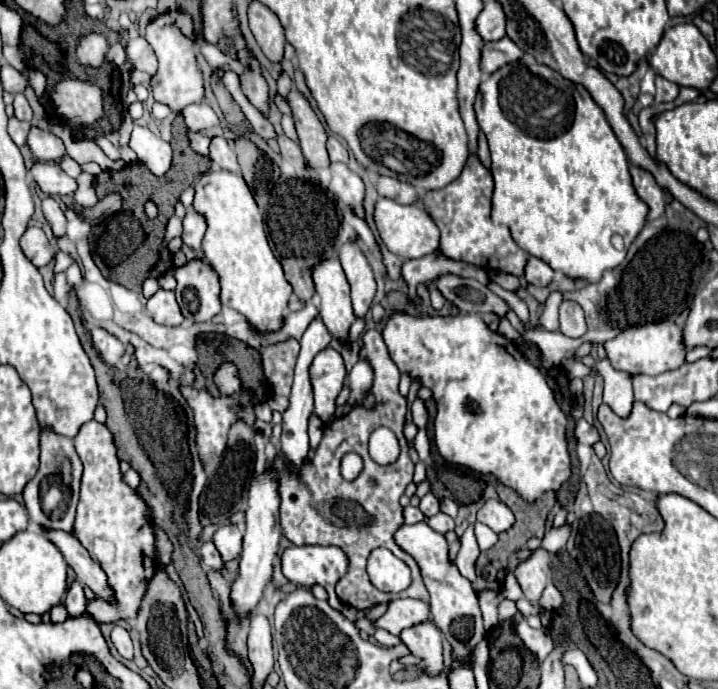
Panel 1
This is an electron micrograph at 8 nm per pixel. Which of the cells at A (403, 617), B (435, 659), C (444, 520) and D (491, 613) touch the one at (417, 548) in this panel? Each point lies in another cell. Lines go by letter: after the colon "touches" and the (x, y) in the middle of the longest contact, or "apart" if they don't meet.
A: touches (429, 611)
B: touches (439, 629)
C: touches (433, 529)
D: touches (481, 615)

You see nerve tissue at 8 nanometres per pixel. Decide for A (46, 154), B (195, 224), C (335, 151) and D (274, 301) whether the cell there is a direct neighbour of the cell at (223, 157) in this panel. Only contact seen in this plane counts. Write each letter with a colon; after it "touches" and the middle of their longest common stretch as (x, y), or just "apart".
A: apart
B: apart
C: apart
D: touches (227, 169)

